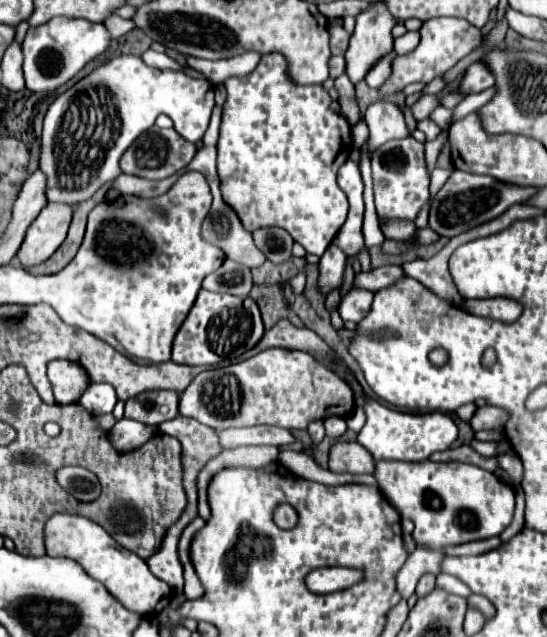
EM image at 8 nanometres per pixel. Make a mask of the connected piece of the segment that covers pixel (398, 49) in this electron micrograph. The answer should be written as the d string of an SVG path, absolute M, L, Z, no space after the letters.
M407 32L405 36L401 38L395 38L395 44L393 44L393 52L397 56L403 56L403 54L409 54L411 50L415 50L419 44L419 32Z

